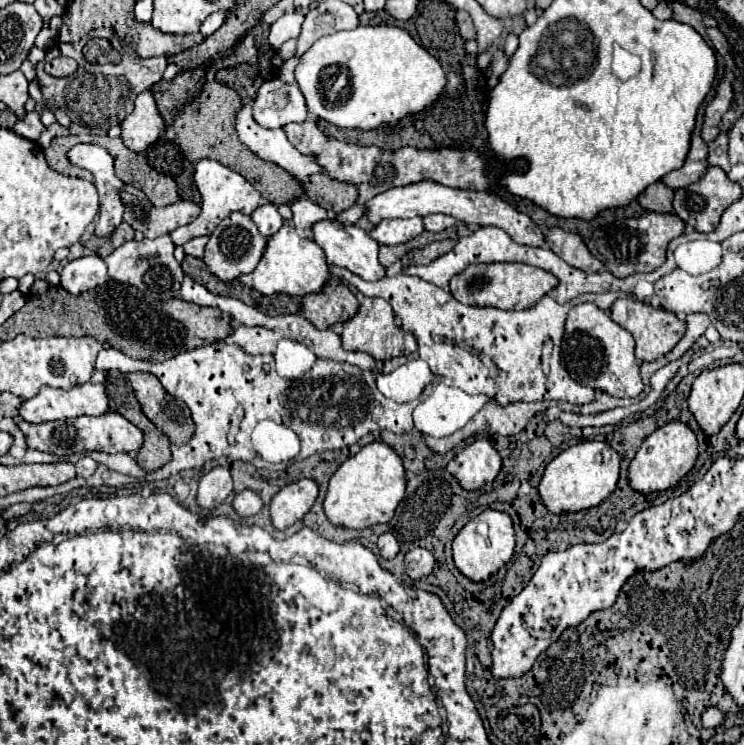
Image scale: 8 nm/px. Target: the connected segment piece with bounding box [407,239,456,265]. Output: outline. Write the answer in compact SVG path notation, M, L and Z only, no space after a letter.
M454 239L434 241L434 243L428 243L428 245L422 247L422 249L416 249L414 255L412 253L408 253L407 255L411 259L411 264L414 263L414 265L420 265L420 263L430 263L430 261L434 261L436 257L448 253L454 245L456 245Z

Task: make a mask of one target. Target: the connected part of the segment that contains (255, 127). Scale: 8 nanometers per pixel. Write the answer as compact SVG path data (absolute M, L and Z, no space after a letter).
M242 103L236 113L238 139L260 159L272 161L288 171L294 179L304 181L308 175L320 173L320 165L312 157L300 155L294 145L286 139L284 129L264 129L252 119L250 103Z

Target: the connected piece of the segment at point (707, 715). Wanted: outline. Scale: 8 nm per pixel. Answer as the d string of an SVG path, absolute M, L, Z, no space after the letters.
M710 707L702 715L702 725L704 727L718 727L726 721L726 713L722 713L718 707Z

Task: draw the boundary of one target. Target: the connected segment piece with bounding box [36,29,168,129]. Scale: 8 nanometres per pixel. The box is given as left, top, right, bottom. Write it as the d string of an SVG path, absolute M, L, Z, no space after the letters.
M96 29L96 31L90 31L78 43L58 43L56 45L58 55L74 57L78 61L78 71L70 77L56 79L56 77L44 73L44 63L40 61L36 65L38 81L40 81L42 97L50 109L62 109L70 117L72 123L84 125L88 129L104 129L104 127L108 129L112 125L120 125L124 121L124 117L128 117L132 113L134 99L138 93L146 91L150 85L154 85L156 81L162 79L164 69L168 67L168 55L142 59L132 49L124 47L122 63L118 63L118 65L92 65L82 57L82 45L92 37L112 39L112 31L110 29Z

